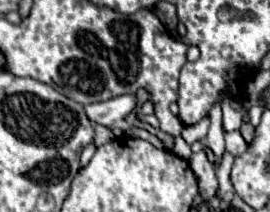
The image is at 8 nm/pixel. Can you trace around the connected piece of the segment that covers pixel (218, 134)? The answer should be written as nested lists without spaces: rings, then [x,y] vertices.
[[[214,104],[210,111],[210,128],[206,136],[206,144],[218,154],[224,154],[224,130],[222,130],[222,108],[221,104]]]

